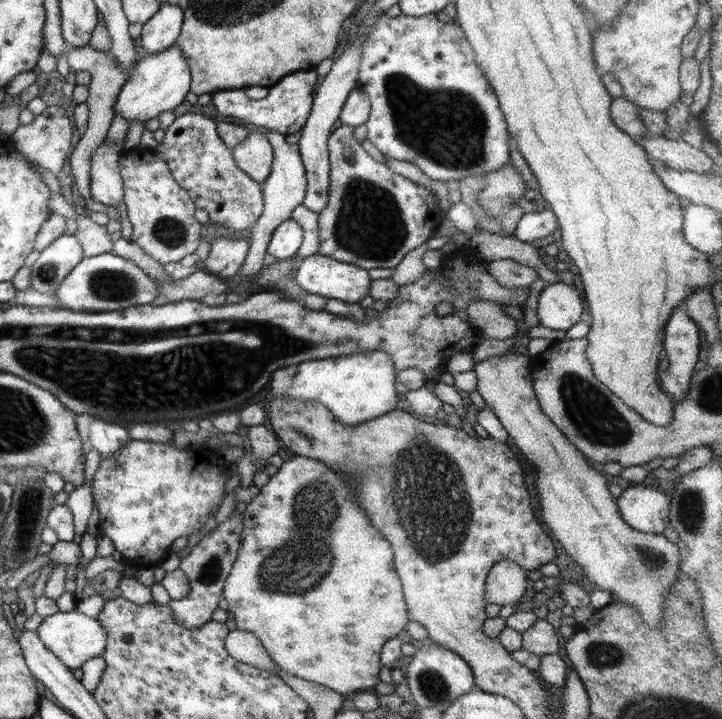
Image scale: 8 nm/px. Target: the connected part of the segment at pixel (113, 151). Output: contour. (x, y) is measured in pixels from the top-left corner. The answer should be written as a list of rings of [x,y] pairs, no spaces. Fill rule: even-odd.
[[[103,140],[91,157],[90,198],[113,211],[123,200],[122,178],[117,163],[122,153],[117,145]]]

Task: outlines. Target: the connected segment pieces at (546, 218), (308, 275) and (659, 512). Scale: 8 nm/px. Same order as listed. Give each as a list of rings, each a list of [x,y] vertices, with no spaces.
[[[549,209],[523,213],[513,232],[521,242],[540,243],[549,240],[553,230],[558,228],[556,216]]]
[[[317,253],[301,260],[293,280],[305,293],[344,303],[359,303],[368,295],[371,282],[367,270]]]
[[[630,485],[619,494],[616,506],[633,531],[661,535],[669,523],[669,501],[662,491]]]

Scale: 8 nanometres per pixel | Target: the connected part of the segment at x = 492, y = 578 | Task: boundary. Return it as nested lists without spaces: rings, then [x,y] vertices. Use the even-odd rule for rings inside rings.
[[[497,560],[487,572],[483,601],[499,607],[512,606],[525,594],[526,571],[511,560]]]

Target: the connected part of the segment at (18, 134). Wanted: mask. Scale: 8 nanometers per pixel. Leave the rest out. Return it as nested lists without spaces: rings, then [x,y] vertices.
[[[59,104],[46,106],[34,120],[27,125],[20,125],[13,135],[9,136],[11,145],[15,151],[19,151],[29,162],[35,162],[49,170],[51,174],[57,174],[61,166],[67,161],[71,152],[71,132],[73,132],[72,122],[65,116],[65,110]]]

